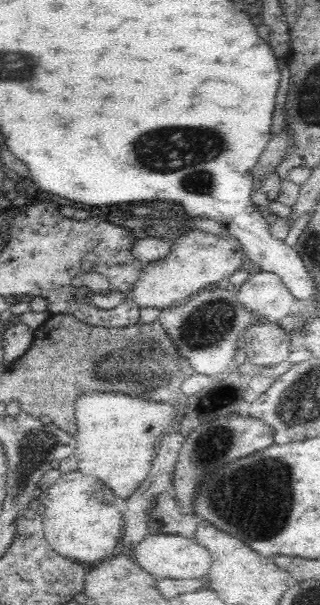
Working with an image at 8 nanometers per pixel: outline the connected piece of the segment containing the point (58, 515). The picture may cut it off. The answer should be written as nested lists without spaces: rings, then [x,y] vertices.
[[[78,470],[63,474],[42,494],[41,516],[49,545],[63,557],[79,564],[95,563],[111,556],[121,528],[124,527],[117,496],[100,479],[85,476]]]

